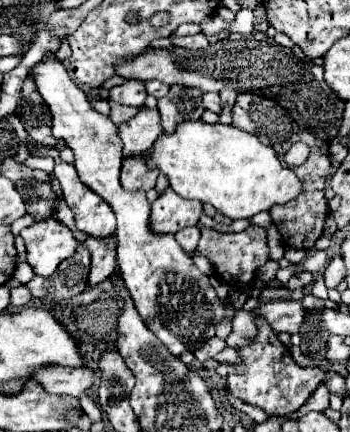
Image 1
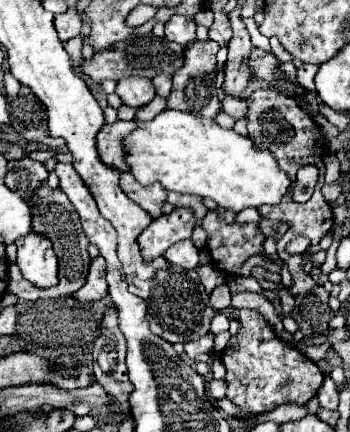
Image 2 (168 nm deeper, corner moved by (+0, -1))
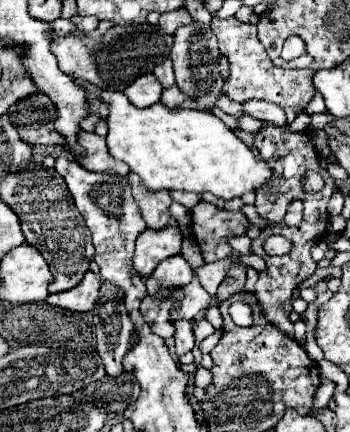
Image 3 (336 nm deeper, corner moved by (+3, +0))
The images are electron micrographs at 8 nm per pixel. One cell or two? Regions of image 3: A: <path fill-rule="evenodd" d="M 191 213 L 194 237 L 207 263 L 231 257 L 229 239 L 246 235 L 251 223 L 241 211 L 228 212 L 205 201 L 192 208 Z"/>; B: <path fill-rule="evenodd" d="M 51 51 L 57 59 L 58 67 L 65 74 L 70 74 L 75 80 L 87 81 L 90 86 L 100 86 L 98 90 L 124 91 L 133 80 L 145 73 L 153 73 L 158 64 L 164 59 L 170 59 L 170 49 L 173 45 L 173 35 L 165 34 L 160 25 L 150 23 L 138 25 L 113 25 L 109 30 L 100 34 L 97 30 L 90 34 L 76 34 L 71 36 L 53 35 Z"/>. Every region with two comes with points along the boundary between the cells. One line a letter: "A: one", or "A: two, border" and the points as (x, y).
A: one
B: one

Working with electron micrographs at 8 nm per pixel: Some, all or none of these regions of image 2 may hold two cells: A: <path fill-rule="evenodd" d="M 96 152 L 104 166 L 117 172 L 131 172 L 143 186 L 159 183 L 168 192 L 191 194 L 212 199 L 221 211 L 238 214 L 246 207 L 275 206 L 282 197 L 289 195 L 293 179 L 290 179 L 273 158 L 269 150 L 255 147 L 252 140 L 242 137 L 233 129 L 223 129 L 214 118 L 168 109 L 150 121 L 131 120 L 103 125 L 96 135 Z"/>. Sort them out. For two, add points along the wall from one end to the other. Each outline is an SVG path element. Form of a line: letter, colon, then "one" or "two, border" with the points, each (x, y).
A: two, border (135, 120), (134, 127), (121, 140), (123, 160), (130, 171)

